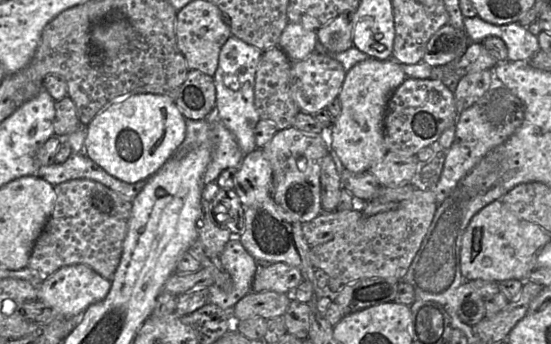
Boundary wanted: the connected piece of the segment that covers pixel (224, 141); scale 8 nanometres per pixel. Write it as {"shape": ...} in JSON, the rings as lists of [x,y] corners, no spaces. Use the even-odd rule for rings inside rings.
{"shape":[[[211,113],[204,119],[185,119],[186,137],[180,151],[194,149],[200,145],[210,146],[211,160],[203,176],[204,184],[216,181],[227,168],[239,167],[243,153],[234,135]]]}

